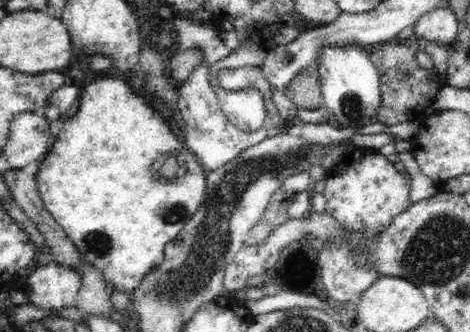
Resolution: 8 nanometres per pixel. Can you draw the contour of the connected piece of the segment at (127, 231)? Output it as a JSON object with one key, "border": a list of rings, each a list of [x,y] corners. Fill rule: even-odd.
{"border":[[[94,77],[94,81],[82,89],[79,98],[78,113],[64,121],[50,153],[38,162],[36,183],[45,209],[64,229],[83,258],[99,269],[105,281],[112,283],[116,290],[128,293],[144,279],[145,272],[156,269],[162,262],[165,247],[176,239],[200,207],[208,171],[200,162],[192,161],[182,183],[180,179],[176,183],[158,179],[156,173],[152,173],[158,155],[180,151],[184,145],[176,139],[160,111],[156,111],[144,95],[132,91],[122,77]]]}

